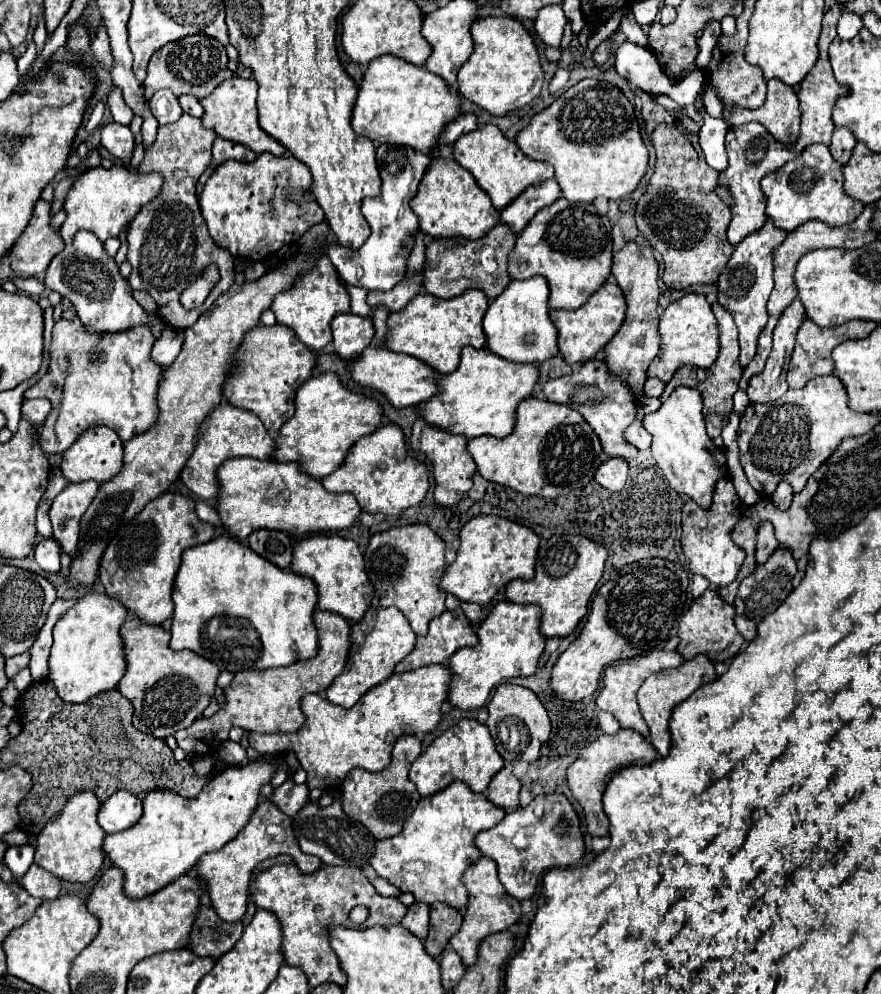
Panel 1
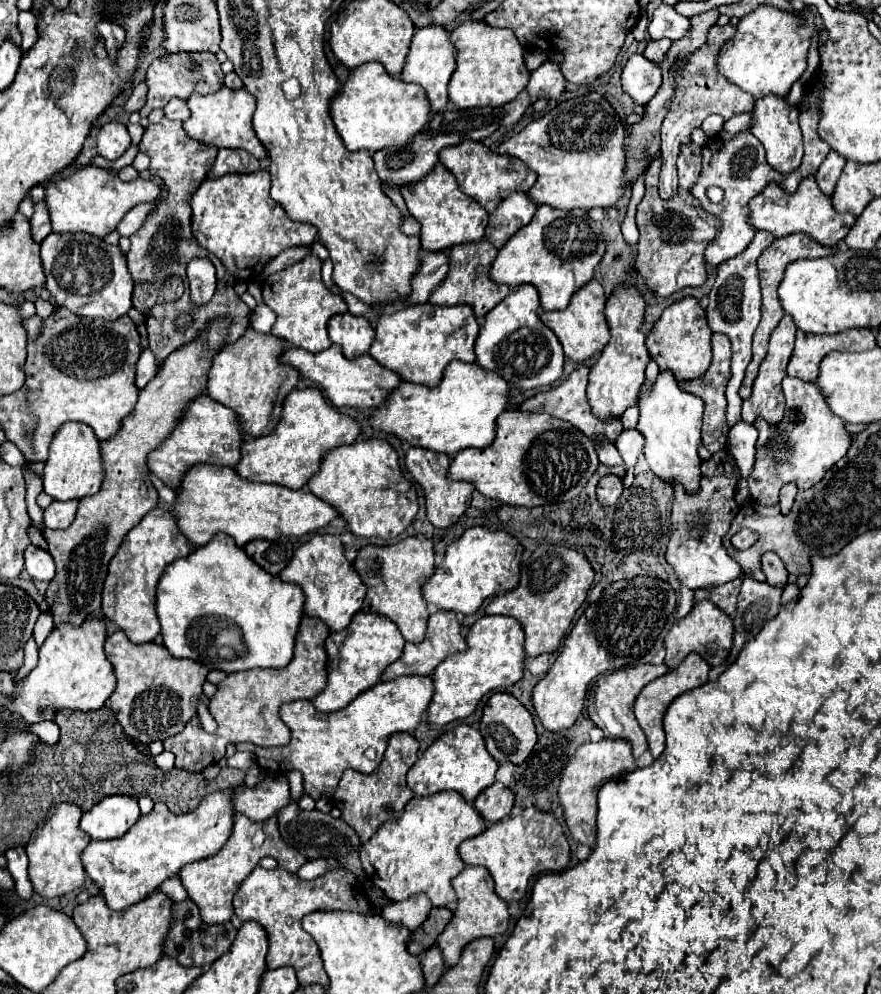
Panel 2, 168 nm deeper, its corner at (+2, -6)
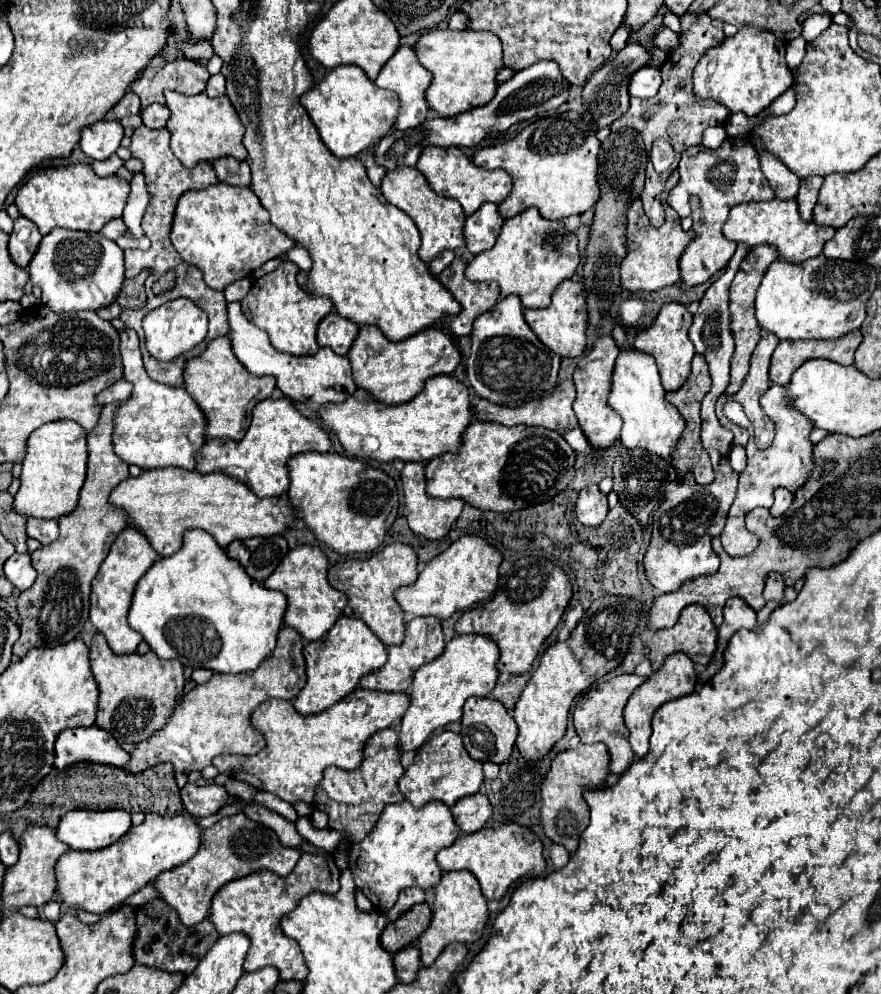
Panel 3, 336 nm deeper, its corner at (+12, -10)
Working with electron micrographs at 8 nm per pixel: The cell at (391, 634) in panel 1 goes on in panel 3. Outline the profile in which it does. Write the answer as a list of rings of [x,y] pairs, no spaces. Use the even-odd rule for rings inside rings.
[[[341,616],[323,638],[305,644],[305,662],[307,684],[293,704],[299,714],[319,714],[353,692],[365,674],[381,668],[387,662],[387,646],[377,640],[363,620]]]

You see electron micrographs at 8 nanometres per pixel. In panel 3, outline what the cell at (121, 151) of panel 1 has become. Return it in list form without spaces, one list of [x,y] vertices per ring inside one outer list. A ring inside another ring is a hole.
[[[97,122],[81,132],[81,150],[93,160],[107,160],[115,154],[123,140],[123,126],[119,122]]]

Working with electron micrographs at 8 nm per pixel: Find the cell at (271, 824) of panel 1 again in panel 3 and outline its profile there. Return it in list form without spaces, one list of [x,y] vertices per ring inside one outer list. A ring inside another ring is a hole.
[[[241,812],[231,818],[221,818],[213,826],[205,828],[199,852],[185,864],[159,874],[153,884],[161,892],[161,898],[179,912],[183,924],[195,926],[209,918],[211,900],[221,886],[253,874],[255,870],[271,870],[279,876],[287,876],[295,868],[299,856],[301,852],[297,848],[281,846],[279,838],[269,828],[255,824]]]

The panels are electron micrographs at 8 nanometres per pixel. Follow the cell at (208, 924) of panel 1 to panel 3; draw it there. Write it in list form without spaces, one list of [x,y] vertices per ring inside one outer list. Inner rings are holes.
[[[153,900],[141,906],[137,912],[137,926],[139,926],[139,932],[133,944],[135,960],[145,966],[155,966],[167,972],[181,972],[185,976],[197,968],[199,960],[209,952],[209,948],[219,938],[211,920],[203,920],[193,928],[181,924],[175,908],[171,908],[165,900]]]

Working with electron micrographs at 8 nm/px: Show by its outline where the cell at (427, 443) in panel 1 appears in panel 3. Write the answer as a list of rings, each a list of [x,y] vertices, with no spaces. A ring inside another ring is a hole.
[[[407,462],[403,472],[401,472],[401,482],[403,482],[403,492],[405,492],[405,506],[409,510],[409,516],[407,516],[407,522],[409,522],[409,528],[423,536],[423,538],[429,538],[429,540],[439,540],[443,536],[449,534],[453,522],[459,518],[461,514],[461,508],[463,508],[463,500],[461,498],[433,498],[427,494],[425,490],[425,466],[419,464],[419,462]]]

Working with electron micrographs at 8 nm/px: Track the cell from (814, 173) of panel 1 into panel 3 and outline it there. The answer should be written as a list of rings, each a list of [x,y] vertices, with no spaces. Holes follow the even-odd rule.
[[[769,200],[769,202],[745,202],[731,208],[729,218],[725,222],[725,236],[733,242],[745,242],[749,246],[757,244],[773,244],[779,250],[781,260],[803,262],[807,258],[815,258],[823,254],[823,246],[835,234],[833,226],[821,226],[815,222],[805,222],[799,214],[797,200]]]

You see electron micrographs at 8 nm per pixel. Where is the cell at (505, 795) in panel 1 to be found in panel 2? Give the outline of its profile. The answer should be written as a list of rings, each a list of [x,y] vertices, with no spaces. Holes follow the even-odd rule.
[[[495,782],[489,788],[485,788],[485,792],[481,792],[481,796],[477,796],[473,806],[485,822],[499,822],[509,816],[511,808],[513,808],[513,798],[515,796],[507,786]]]

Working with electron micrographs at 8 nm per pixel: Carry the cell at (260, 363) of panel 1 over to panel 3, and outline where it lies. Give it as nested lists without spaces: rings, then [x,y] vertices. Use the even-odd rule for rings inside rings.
[[[219,338],[213,340],[207,350],[189,360],[187,364],[187,376],[185,376],[185,390],[193,396],[193,400],[199,404],[199,408],[207,416],[207,436],[209,438],[231,438],[241,440],[251,424],[251,410],[253,406],[271,396],[275,390],[275,380],[271,376],[253,376],[243,364],[239,364],[237,356],[233,354],[231,340]]]

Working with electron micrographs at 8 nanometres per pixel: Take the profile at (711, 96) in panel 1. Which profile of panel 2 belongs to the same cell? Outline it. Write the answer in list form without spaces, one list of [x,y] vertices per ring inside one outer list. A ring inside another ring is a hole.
[[[713,114],[713,116],[709,116],[709,118],[703,122],[701,130],[705,132],[705,136],[715,136],[715,134],[719,134],[719,132],[723,130],[723,124],[725,124],[725,120],[723,120],[721,116]]]

